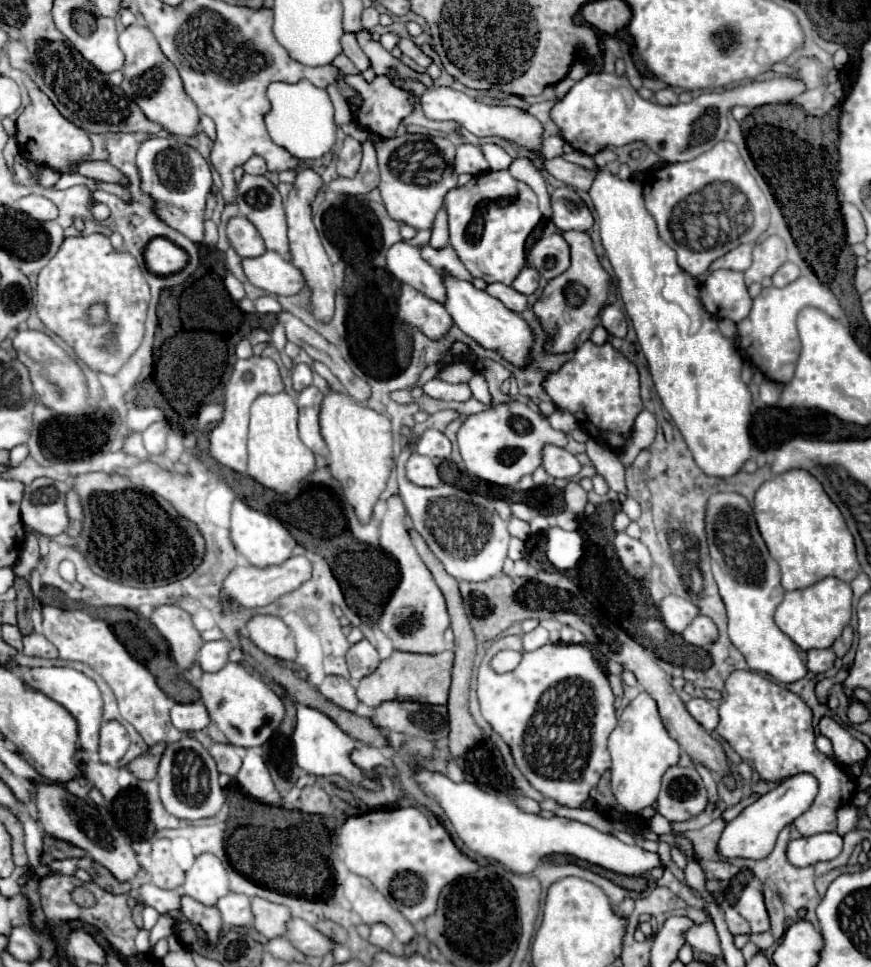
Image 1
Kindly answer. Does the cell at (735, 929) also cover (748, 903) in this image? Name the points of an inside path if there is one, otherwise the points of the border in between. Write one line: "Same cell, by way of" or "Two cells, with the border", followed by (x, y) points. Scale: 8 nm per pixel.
Two cells, with the border (732, 903), (732, 905), (735, 907), (735, 910), (738, 911), (738, 913), (750, 924), (751, 933)

